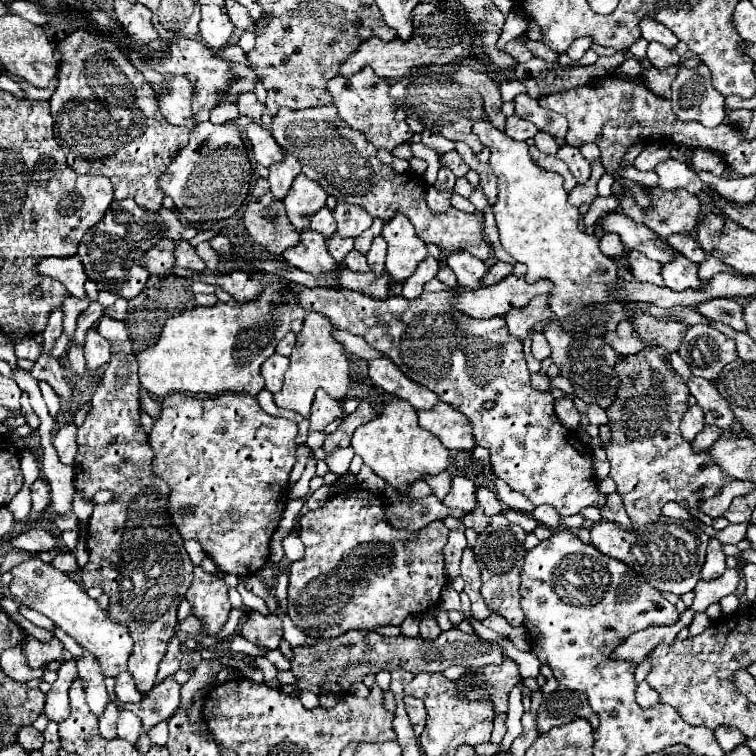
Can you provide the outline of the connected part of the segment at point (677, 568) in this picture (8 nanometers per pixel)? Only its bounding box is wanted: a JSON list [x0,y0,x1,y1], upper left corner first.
[591,516,709,596]

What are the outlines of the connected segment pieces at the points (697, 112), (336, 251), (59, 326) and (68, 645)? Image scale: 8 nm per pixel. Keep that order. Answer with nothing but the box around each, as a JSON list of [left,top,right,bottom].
[[671,62,725,128],[327,232,353,262],[43,308,63,350],[53,628,81,658]]

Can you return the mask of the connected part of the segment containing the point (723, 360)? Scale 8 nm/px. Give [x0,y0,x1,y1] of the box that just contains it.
[677,324,737,380]

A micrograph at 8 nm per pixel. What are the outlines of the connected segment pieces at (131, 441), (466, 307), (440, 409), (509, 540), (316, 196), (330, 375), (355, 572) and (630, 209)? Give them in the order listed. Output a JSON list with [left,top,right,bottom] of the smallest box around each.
[[75,316,193,696],[457,264,553,318],[417,402,475,450],[473,514,527,626],[283,174,327,230],[275,312,349,418],[287,486,449,638],[621,186,699,238]]

